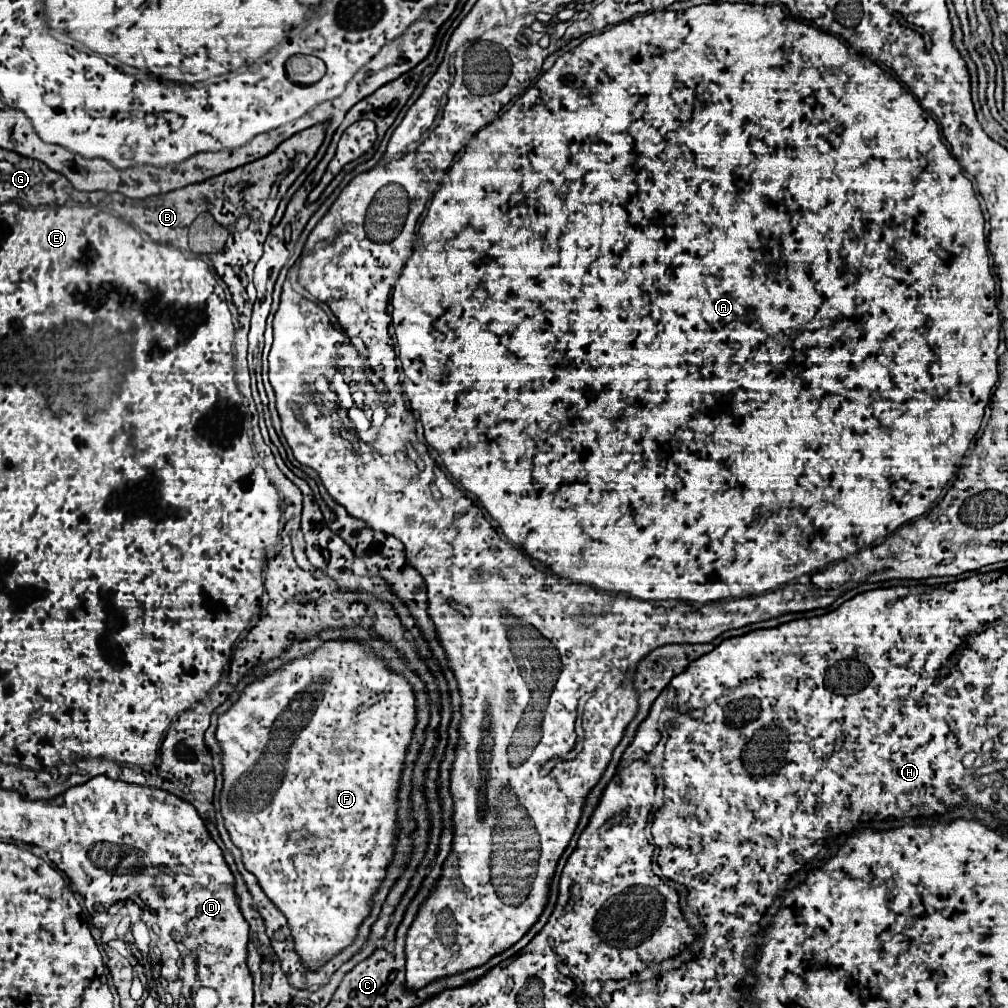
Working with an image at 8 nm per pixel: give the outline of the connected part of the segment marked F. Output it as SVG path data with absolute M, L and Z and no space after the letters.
M326 642L314 654L298 658L280 670L272 672L268 678L252 682L238 698L238 702L220 716L216 738L222 744L222 764L224 764L224 788L220 796L222 814L226 830L230 832L232 842L242 852L244 866L256 874L258 884L266 892L266 896L282 910L288 918L288 926L292 930L296 952L300 954L302 962L310 968L322 966L322 962L330 960L338 950L346 948L350 940L354 940L360 922L370 912L370 900L380 886L380 880L386 874L386 866L394 854L394 836L396 836L396 792L398 780L404 764L404 754L412 738L412 728L416 722L414 710L414 694L412 686L402 678L392 674L368 648L356 642Z

